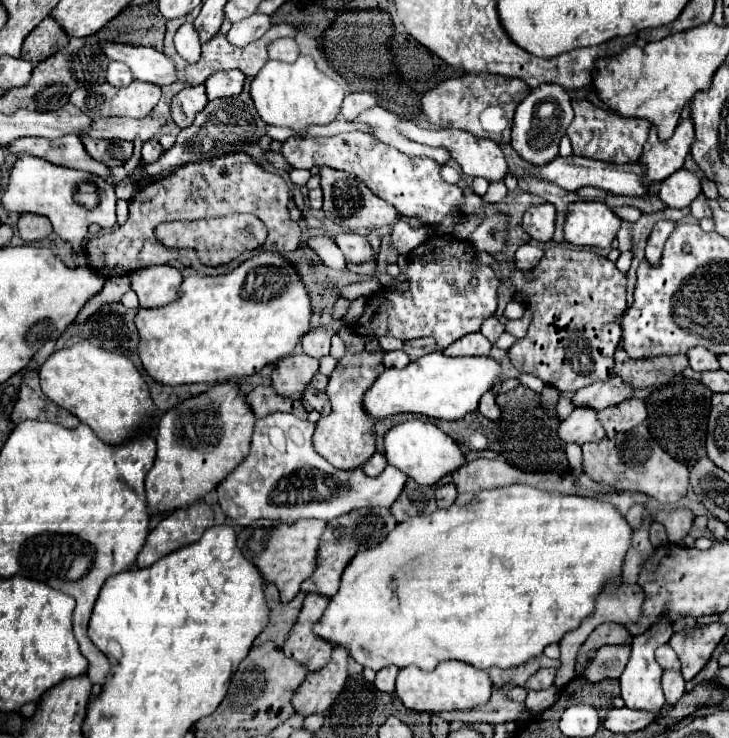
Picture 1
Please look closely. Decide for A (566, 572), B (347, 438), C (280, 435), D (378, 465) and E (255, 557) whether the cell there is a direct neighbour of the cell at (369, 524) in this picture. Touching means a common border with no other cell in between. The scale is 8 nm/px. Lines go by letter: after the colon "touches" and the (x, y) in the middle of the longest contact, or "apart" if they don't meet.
A: touches (354, 556)
B: apart
C: touches (356, 509)
D: apart
E: touches (315, 558)

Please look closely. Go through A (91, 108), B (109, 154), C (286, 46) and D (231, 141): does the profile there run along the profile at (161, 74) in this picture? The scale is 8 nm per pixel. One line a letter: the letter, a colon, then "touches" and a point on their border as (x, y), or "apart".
A: touches (148, 82)
B: apart
C: apart
D: apart

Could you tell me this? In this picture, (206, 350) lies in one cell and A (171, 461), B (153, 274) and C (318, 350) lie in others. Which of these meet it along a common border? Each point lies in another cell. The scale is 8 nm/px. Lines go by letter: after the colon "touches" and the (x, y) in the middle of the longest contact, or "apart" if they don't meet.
A: touches (222, 381)
B: touches (169, 302)
C: touches (304, 334)

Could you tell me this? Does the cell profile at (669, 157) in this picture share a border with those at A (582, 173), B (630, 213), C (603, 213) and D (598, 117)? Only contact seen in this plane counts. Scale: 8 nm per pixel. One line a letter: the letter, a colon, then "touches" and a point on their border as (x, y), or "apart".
A: touches (641, 174)
B: apart
C: apart
D: touches (644, 144)

